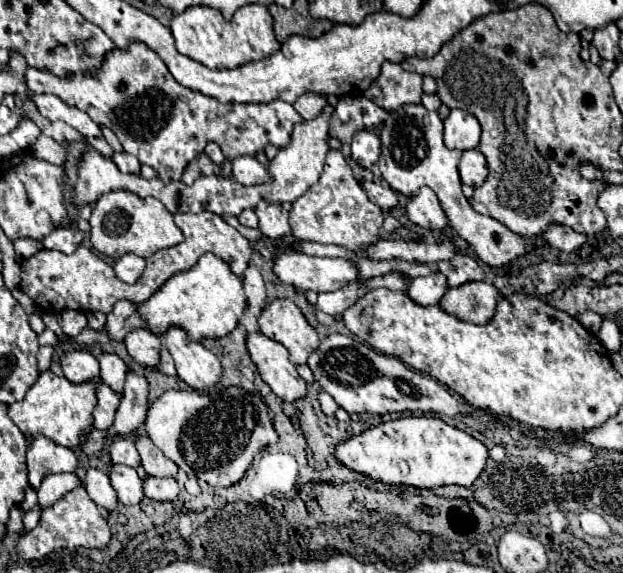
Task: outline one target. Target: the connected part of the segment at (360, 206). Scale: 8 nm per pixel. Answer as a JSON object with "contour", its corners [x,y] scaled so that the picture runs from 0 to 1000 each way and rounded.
{"contour":[[[531,260],[512,316],[499,323],[496,333],[470,354],[470,365],[464,372],[464,389],[467,389],[470,414],[480,414],[486,421],[541,424],[560,435],[579,435],[583,428],[602,424],[608,417],[615,372],[583,337],[579,323],[563,305],[563,295],[551,267]]]}

